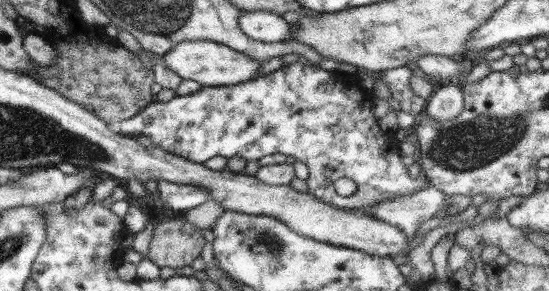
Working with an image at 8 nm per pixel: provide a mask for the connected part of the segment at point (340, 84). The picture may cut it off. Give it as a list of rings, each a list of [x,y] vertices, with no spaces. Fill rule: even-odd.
[[[294,62],[236,85],[201,86],[195,93],[175,95],[164,103],[152,101],[140,113],[127,120],[110,122],[107,126],[122,136],[145,135],[157,148],[197,164],[216,155],[225,158],[238,155],[246,161],[258,160],[264,155],[274,153],[290,155],[307,167],[307,194],[338,209],[368,211],[376,202],[394,196],[411,195],[428,187],[423,174],[420,177],[410,177],[407,168],[400,162],[400,156],[396,152],[398,143],[392,134],[378,128],[377,119],[372,115],[371,99],[371,94],[359,85],[356,76],[323,70],[310,63]],[[339,177],[348,177],[356,184],[356,191],[352,195],[344,197],[336,194],[333,182]]]

